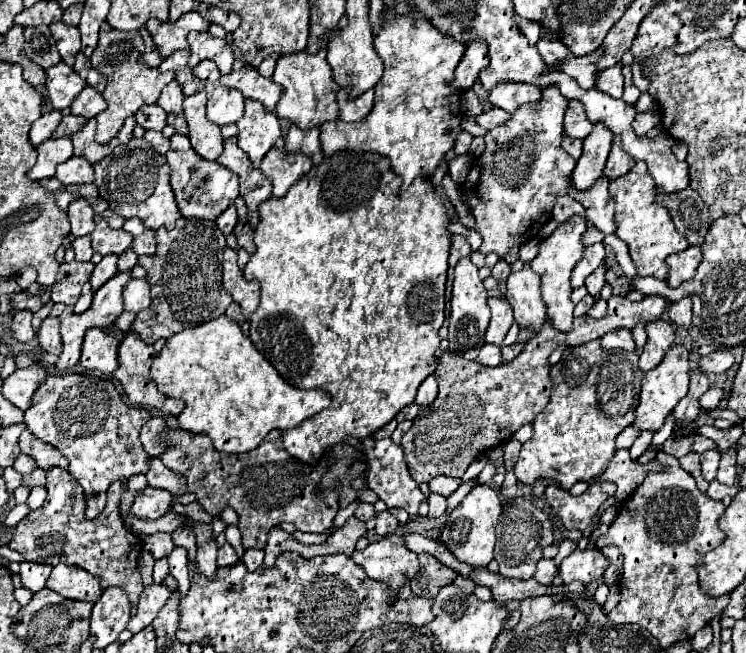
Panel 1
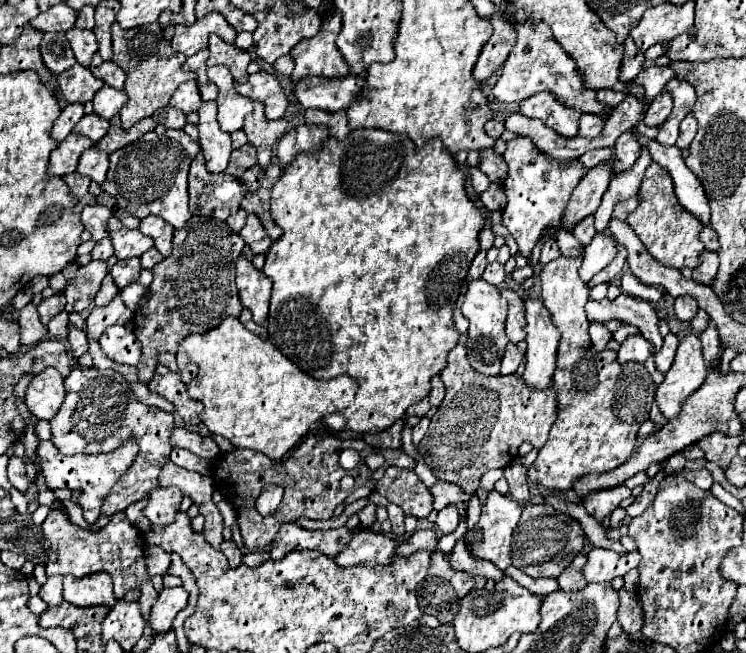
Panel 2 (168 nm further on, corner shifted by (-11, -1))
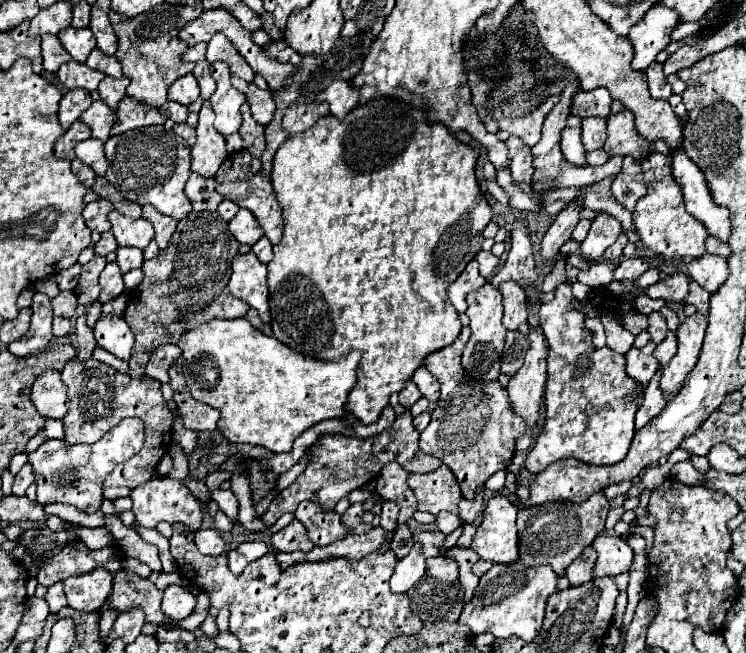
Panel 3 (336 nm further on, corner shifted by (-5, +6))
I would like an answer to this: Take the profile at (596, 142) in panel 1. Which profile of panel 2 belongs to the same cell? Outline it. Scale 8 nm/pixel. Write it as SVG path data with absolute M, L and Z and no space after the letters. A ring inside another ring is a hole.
M611 163L597 165L593 171L587 171L587 175L581 179L581 183L575 187L569 205L563 213L561 227L567 231L573 231L573 227L583 221L585 217L593 215L601 203L601 197L611 181Z

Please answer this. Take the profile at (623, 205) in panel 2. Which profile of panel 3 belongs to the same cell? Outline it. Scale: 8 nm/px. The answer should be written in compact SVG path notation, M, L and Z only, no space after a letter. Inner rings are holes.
M625 156L623 170L611 184L611 194L629 212L635 208L635 202L647 194L647 186L641 176L641 166L635 162L635 158Z

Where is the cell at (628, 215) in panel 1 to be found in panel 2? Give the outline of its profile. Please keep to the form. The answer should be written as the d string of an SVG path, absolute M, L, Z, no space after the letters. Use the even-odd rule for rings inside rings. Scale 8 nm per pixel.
M651 163L645 171L639 195L641 195L641 203L639 203L637 211L631 213L631 219L627 219L627 223L633 227L633 231L645 245L645 249L661 265L669 265L675 269L683 269L683 267L693 269L699 263L701 253L705 251L705 247L699 239L703 223L679 205L679 201L673 193L671 175L667 173L667 169L663 169L657 163Z

